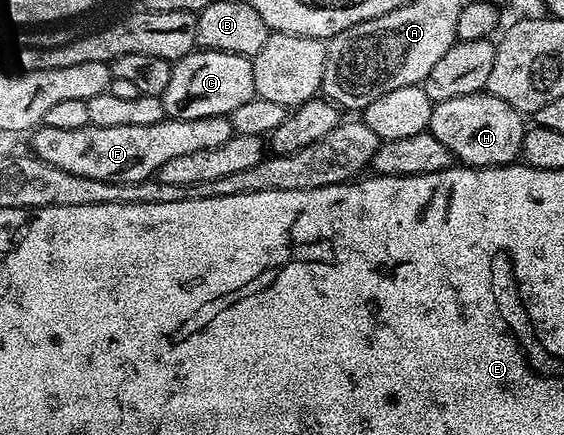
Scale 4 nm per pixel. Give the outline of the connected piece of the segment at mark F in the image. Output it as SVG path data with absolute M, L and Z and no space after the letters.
M213 116L212 118L192 118L191 120L171 120L169 118L154 122L152 126L100 126L85 124L78 130L56 130L45 126L33 133L33 155L40 157L52 166L60 166L60 170L68 170L68 174L80 174L80 178L96 178L99 182L140 182L149 180L164 166L164 162L172 162L172 158L180 158L184 154L196 154L196 150L212 150L216 146L224 146L235 135L229 116Z

